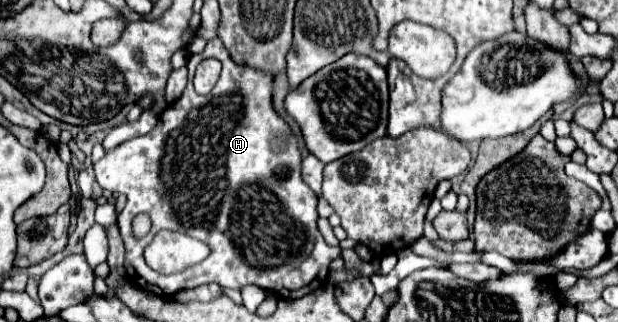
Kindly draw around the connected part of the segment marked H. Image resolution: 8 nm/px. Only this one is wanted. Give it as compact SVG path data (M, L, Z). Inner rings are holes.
M218 37L210 39L202 53L190 55L188 85L182 93L182 99L174 101L158 117L158 125L148 135L134 137L118 145L116 149L108 151L98 163L94 163L98 185L126 195L126 205L118 215L118 227L126 247L126 265L130 279L134 279L134 283L138 283L138 279L148 283L150 287L144 287L144 291L158 297L168 297L182 289L192 289L204 283L218 283L232 289L258 285L280 297L292 299L298 297L304 287L308 287L320 275L320 271L324 271L326 279L330 263L340 255L340 247L330 247L318 231L318 195L314 195L314 191L310 191L310 187L306 187L306 183L302 181L302 155L298 149L298 141L290 125L276 113L272 105L272 87L274 77L270 73L234 63L224 43ZM206 57L216 57L222 61L222 75L214 87L214 93L198 95L192 89L192 75L196 65ZM140 213L150 217L152 229L144 237L134 237L132 219ZM162 229L174 229L200 239L208 243L212 253L206 257L206 261L196 263L190 271L186 269L178 275L168 277L160 275L146 265L144 247Z

